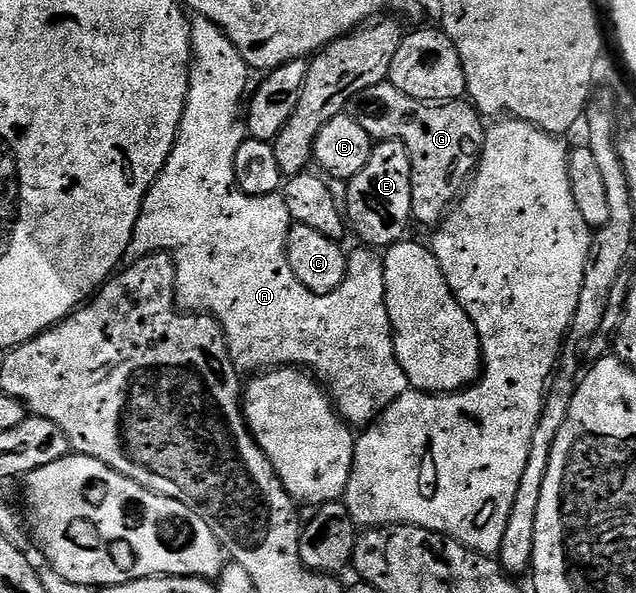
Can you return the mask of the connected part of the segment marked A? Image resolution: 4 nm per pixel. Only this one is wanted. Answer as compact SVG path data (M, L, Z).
M198 16L192 17L190 23L191 71L189 72L189 96L185 100L185 112L181 116L181 124L177 132L177 140L173 144L173 152L141 204L141 212L137 216L137 224L133 228L131 247L127 249L127 258L134 260L143 258L147 254L169 252L171 257L175 259L175 305L184 312L209 314L218 320L223 329L223 334L227 338L227 347L236 370L240 372L246 372L246 370L266 372L277 370L280 366L306 368L317 379L318 385L329 395L330 401L339 411L339 415L343 417L344 422L352 428L366 428L409 390L405 372L401 370L401 366L397 362L397 356L394 354L394 340L391 333L389 312L386 311L383 258L371 248L359 248L363 250L355 251L352 249L347 255L347 279L332 294L309 292L309 288L305 288L305 284L301 284L301 280L297 280L297 276L293 276L293 268L289 268L289 260L287 259L287 237L293 223L282 193L261 196L245 195L236 187L234 156L236 156L238 148L241 147L245 139L245 126L241 121L241 103L248 93L247 74L249 75L249 67L245 64L241 52L237 52L237 48L233 48L233 44L225 36L225 32L221 32L221 28L217 28L217 24Z

